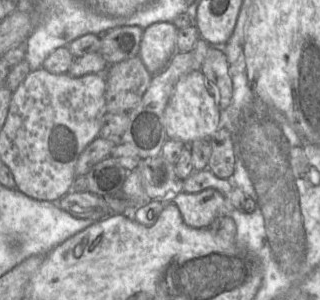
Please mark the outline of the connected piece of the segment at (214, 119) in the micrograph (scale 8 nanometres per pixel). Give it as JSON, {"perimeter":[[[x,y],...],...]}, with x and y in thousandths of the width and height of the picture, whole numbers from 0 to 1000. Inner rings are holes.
{"perimeter":[[[628,233],[572,250],[547,283],[513,370],[513,420],[525,463],[569,470],[591,487],[603,470],[659,460],[684,430],[691,370],[681,307]]]}

